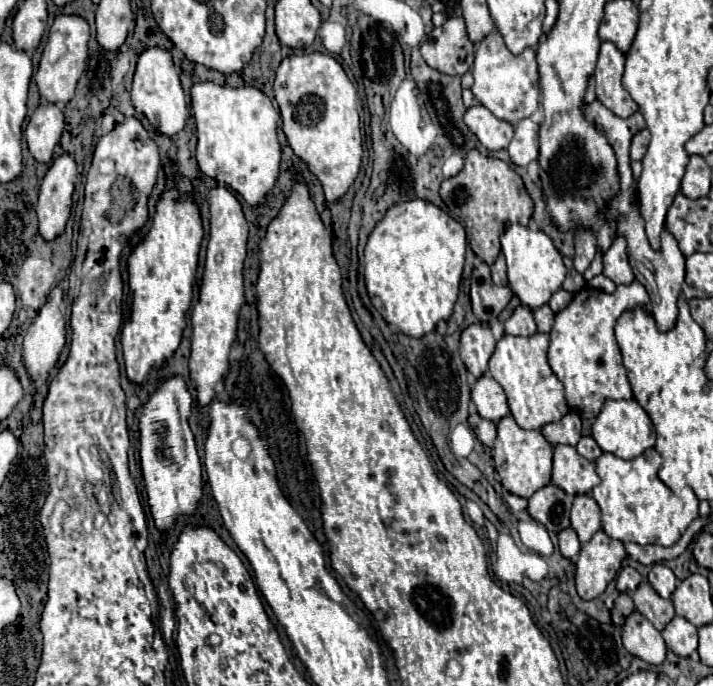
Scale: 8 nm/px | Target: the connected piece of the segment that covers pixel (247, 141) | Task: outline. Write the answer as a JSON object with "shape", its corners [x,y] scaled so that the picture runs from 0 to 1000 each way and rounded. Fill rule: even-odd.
{"shape":[[[272,121],[266,127],[269,141],[269,162],[272,162],[272,179],[278,191],[278,214],[275,214],[275,232],[281,241],[281,249],[292,258],[303,261],[306,267],[323,273],[325,278],[334,278],[348,299],[359,302],[367,296],[376,278],[381,278],[390,243],[393,243],[393,208],[390,208],[390,176],[393,168],[384,159],[381,147],[359,127],[311,127],[303,121]]]}

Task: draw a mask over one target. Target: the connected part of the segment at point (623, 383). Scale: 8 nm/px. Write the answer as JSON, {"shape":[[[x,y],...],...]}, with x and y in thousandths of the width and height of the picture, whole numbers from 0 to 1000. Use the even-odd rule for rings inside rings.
{"shape":[[[889,407],[884,415],[867,415],[856,430],[830,418],[816,418],[799,445],[780,456],[780,471],[771,483],[769,529],[794,567],[794,587],[802,599],[813,596],[816,608],[836,608],[850,582],[886,579],[872,517],[861,494],[861,471],[875,453],[892,445],[906,445],[912,450],[903,415]]]}

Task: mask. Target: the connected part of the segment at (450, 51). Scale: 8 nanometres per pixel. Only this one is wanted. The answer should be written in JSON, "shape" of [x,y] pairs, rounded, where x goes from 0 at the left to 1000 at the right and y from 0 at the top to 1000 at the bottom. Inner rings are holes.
{"shape":[[[631,25],[620,39],[609,39],[589,69],[592,86],[626,109],[651,109],[665,92],[665,66],[654,48],[648,25]]]}

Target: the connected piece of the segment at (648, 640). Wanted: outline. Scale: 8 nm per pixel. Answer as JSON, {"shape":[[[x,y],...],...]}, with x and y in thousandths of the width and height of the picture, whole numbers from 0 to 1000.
{"shape":[[[886,891],[878,899],[872,914],[872,937],[886,955],[912,969],[926,969],[934,961],[934,937],[926,920],[917,917],[917,911],[898,891]]]}

